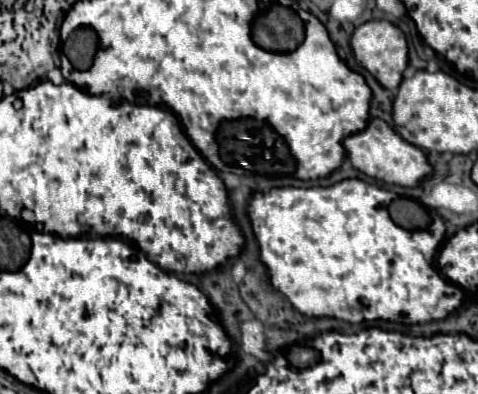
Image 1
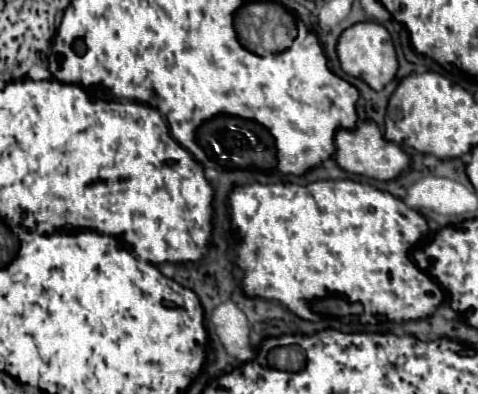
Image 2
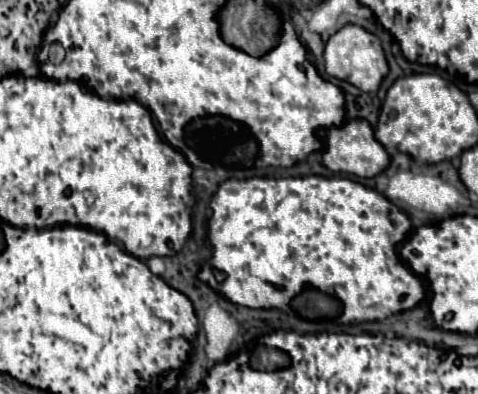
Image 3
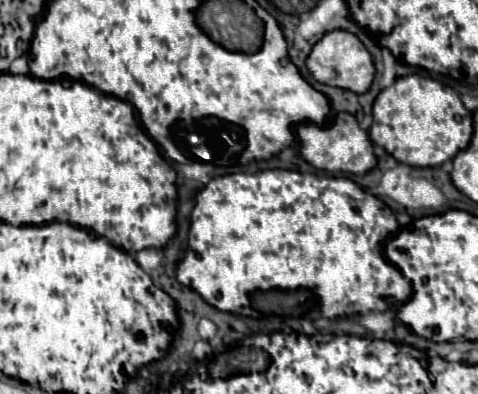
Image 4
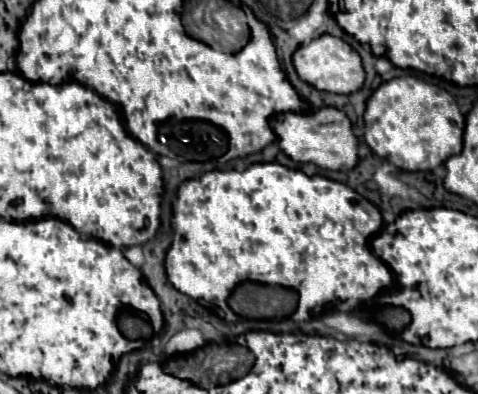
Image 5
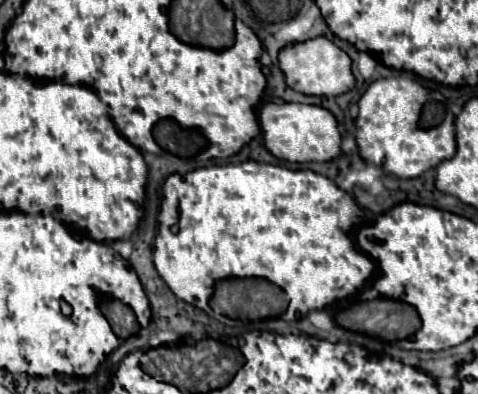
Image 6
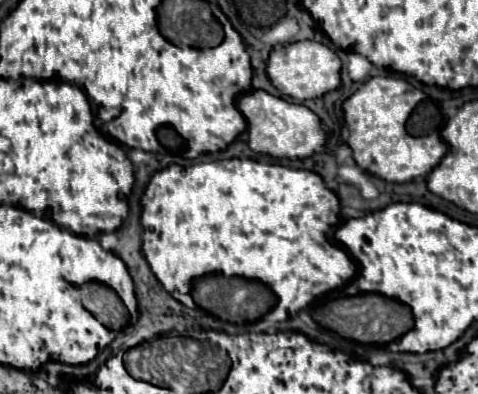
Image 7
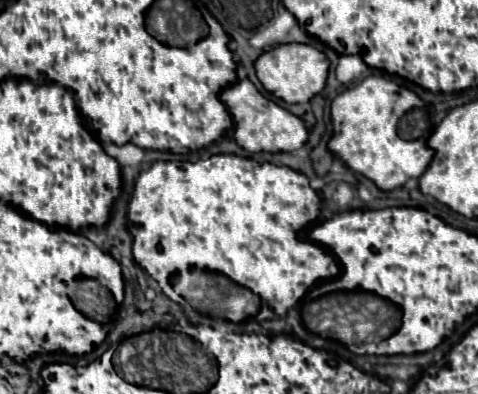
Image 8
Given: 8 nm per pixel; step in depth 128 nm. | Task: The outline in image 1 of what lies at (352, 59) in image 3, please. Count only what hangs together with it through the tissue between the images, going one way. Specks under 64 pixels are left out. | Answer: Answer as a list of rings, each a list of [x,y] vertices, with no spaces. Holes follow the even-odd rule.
[[[388,20],[364,22],[354,30],[350,48],[356,58],[356,64],[366,68],[384,88],[388,88],[388,90],[398,88],[398,84],[402,80],[402,72],[408,66],[408,48],[406,48],[404,34],[396,26],[392,26]]]

